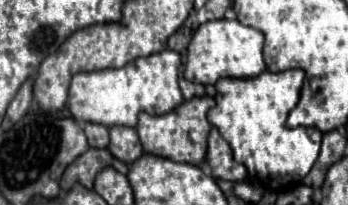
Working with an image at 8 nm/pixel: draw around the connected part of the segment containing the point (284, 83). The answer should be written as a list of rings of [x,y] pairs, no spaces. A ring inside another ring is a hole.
[[[304,70],[270,72],[250,80],[220,78],[216,82],[216,106],[208,112],[208,120],[220,130],[230,144],[234,160],[244,164],[250,178],[258,178],[270,188],[284,188],[290,182],[300,182],[312,168],[320,152],[322,132],[316,128],[286,128],[290,110],[298,104]]]

